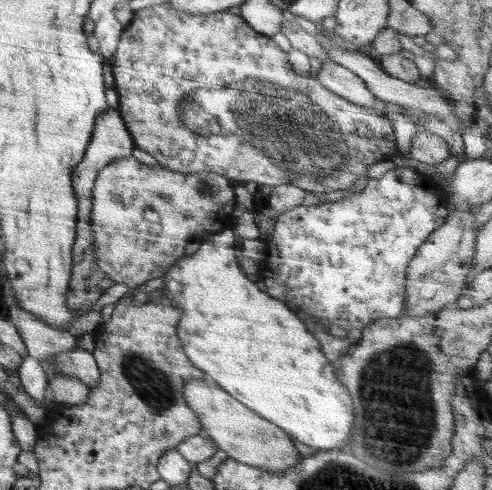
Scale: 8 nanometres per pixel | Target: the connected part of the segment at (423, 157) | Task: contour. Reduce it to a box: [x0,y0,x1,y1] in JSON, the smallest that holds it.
[409,129,450,165]

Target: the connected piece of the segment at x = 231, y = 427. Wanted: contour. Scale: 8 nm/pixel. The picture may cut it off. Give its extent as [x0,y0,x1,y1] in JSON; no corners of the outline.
[183,380,303,474]

